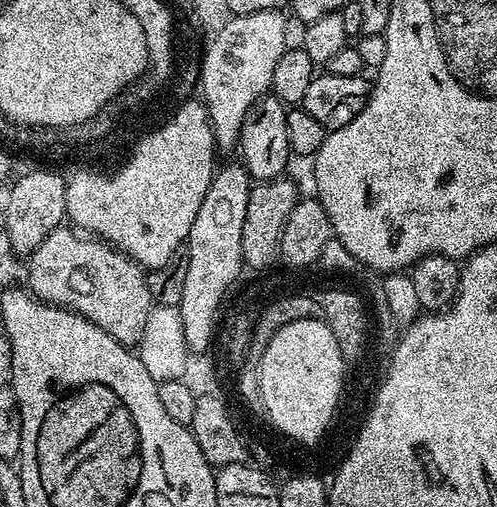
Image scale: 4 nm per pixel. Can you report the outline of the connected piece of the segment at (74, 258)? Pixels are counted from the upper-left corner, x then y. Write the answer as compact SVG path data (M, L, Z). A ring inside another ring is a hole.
M69 225L55 228L47 237L43 237L43 245L32 251L27 257L29 279L27 287L36 298L53 307L66 307L76 315L82 315L87 321L99 325L115 341L132 348L140 344L143 329L147 329L147 317L154 309L151 289L147 289L147 271L135 260L127 257L122 251L108 244L103 239L90 237Z

